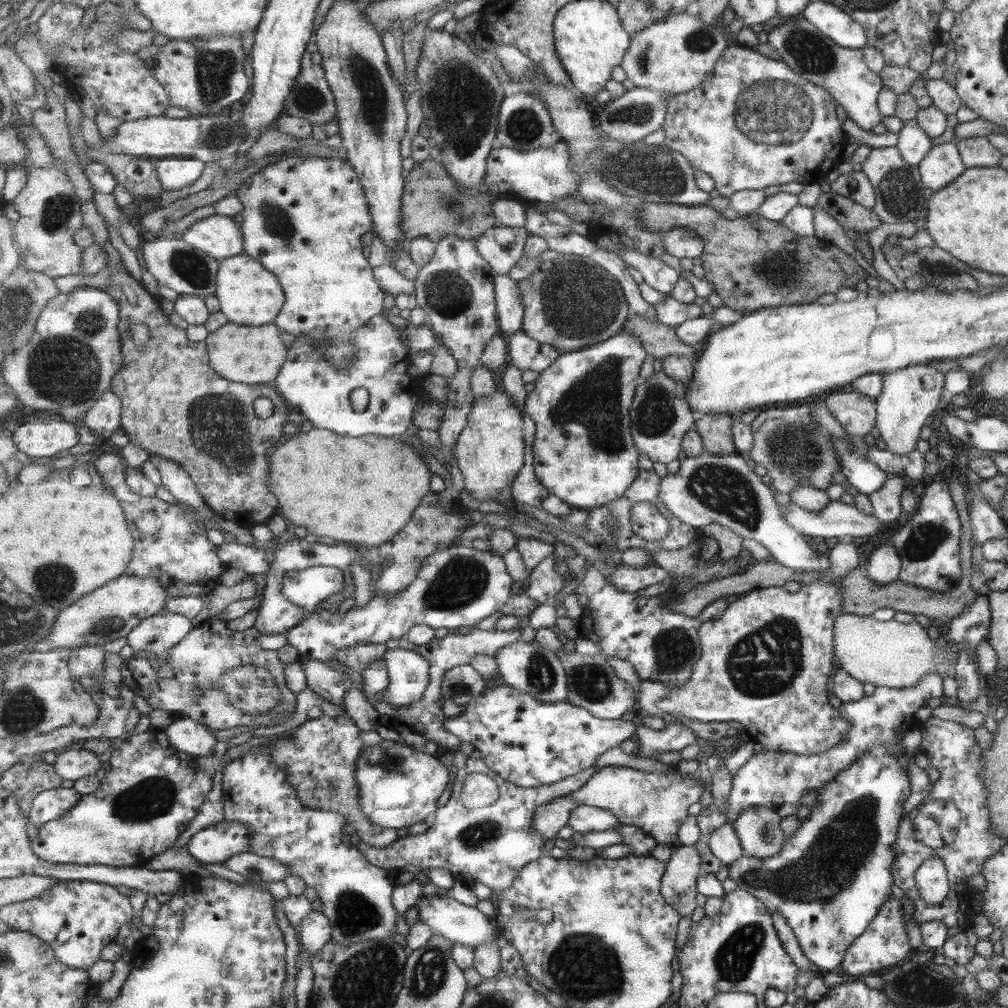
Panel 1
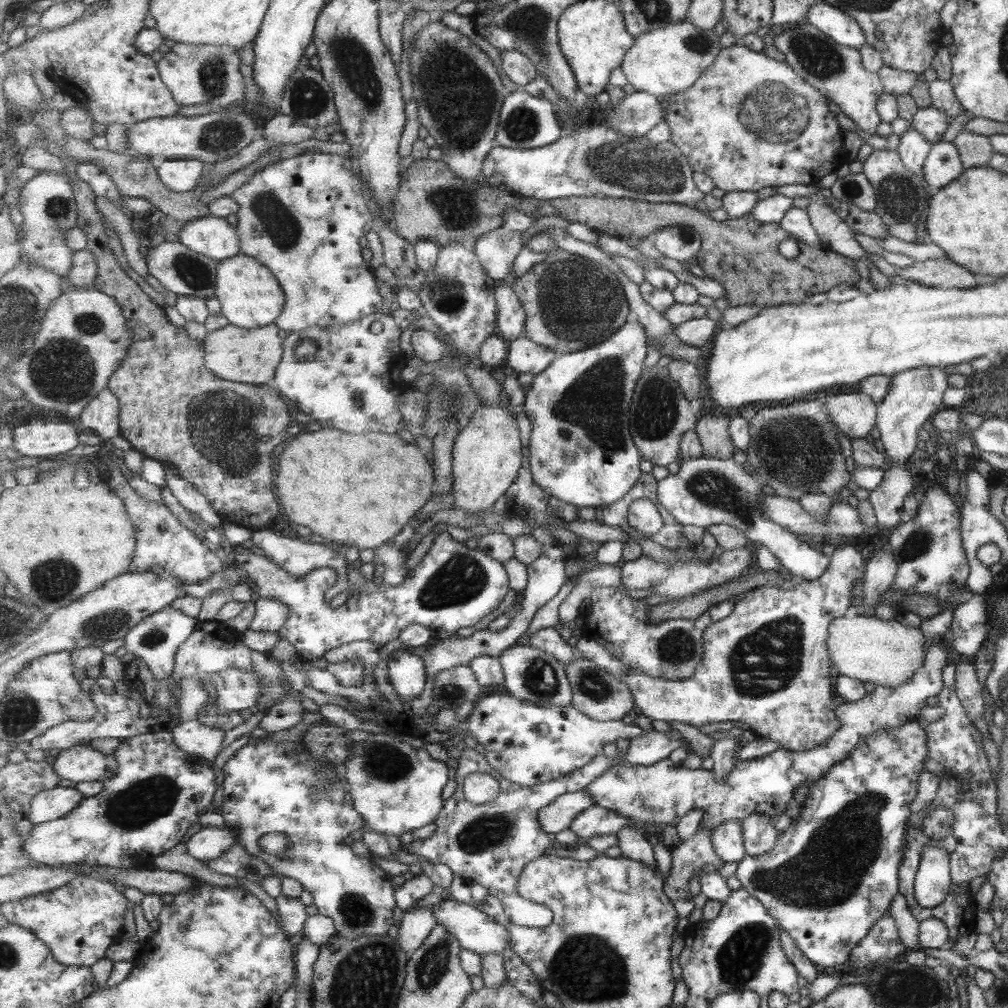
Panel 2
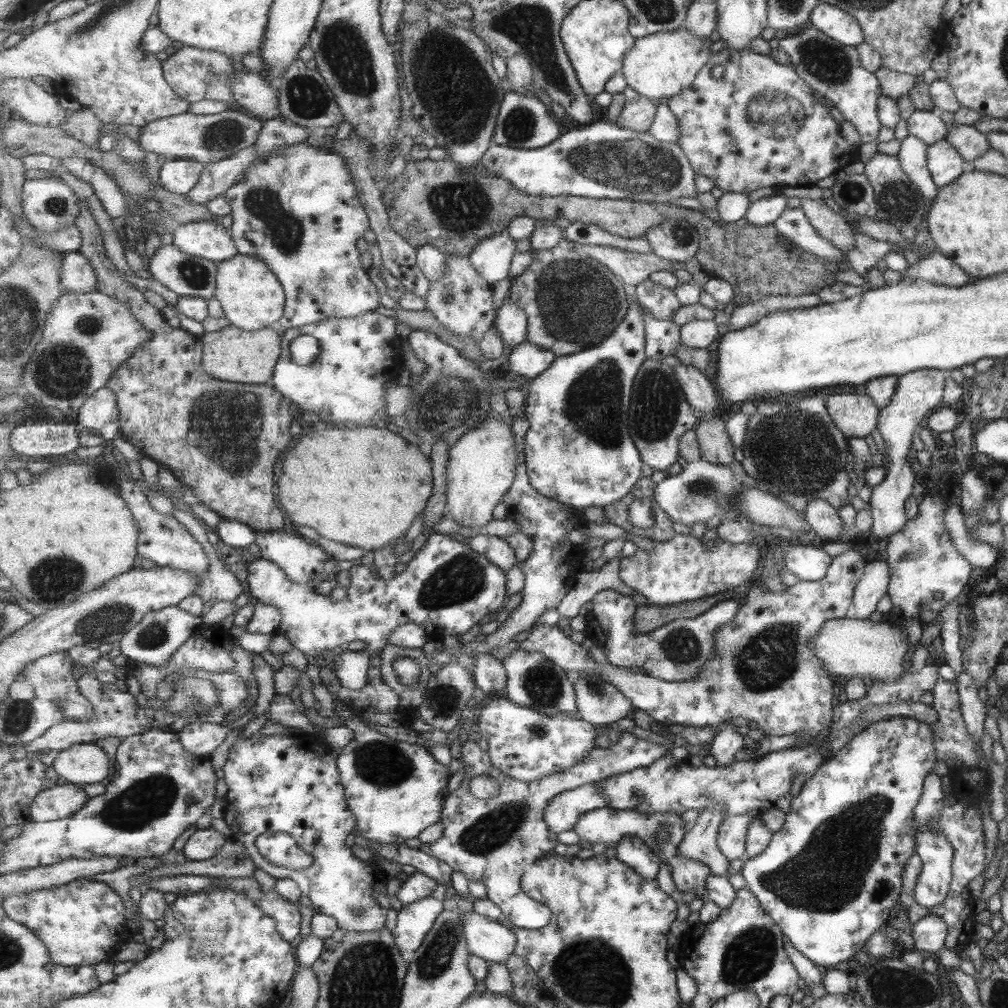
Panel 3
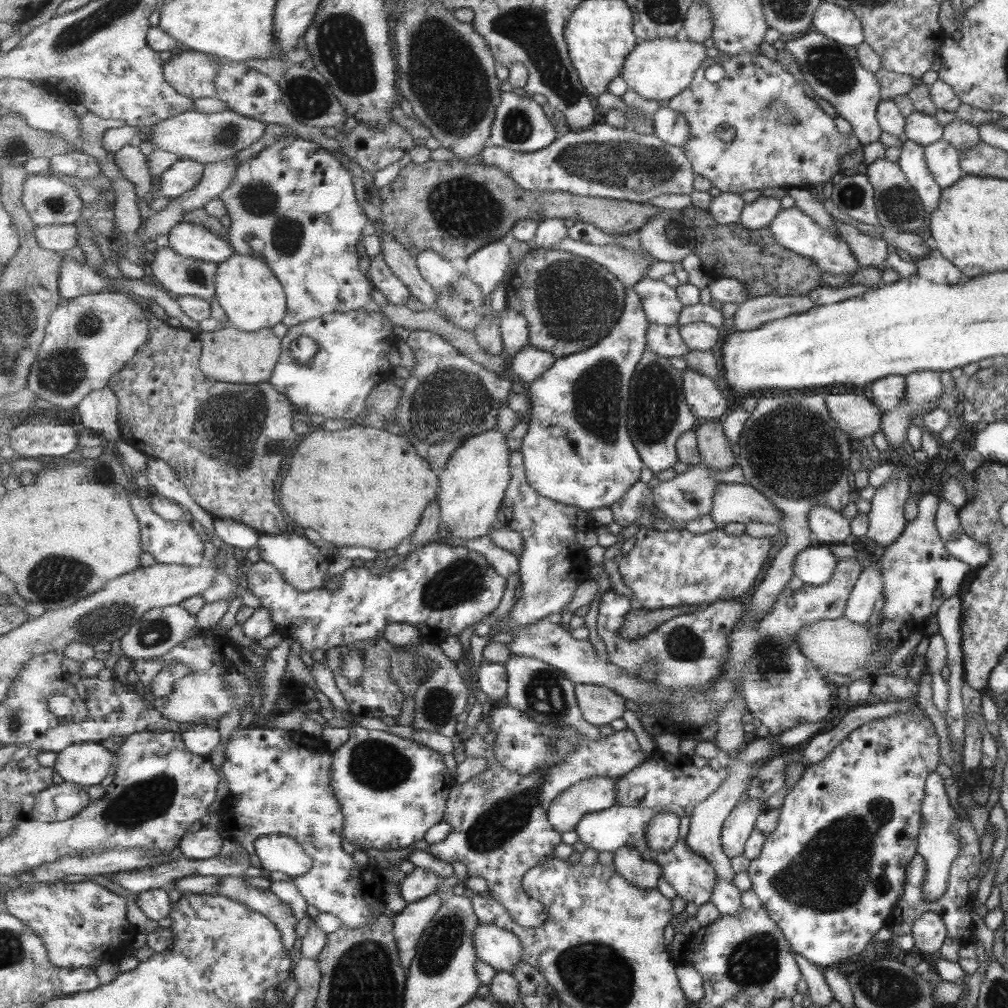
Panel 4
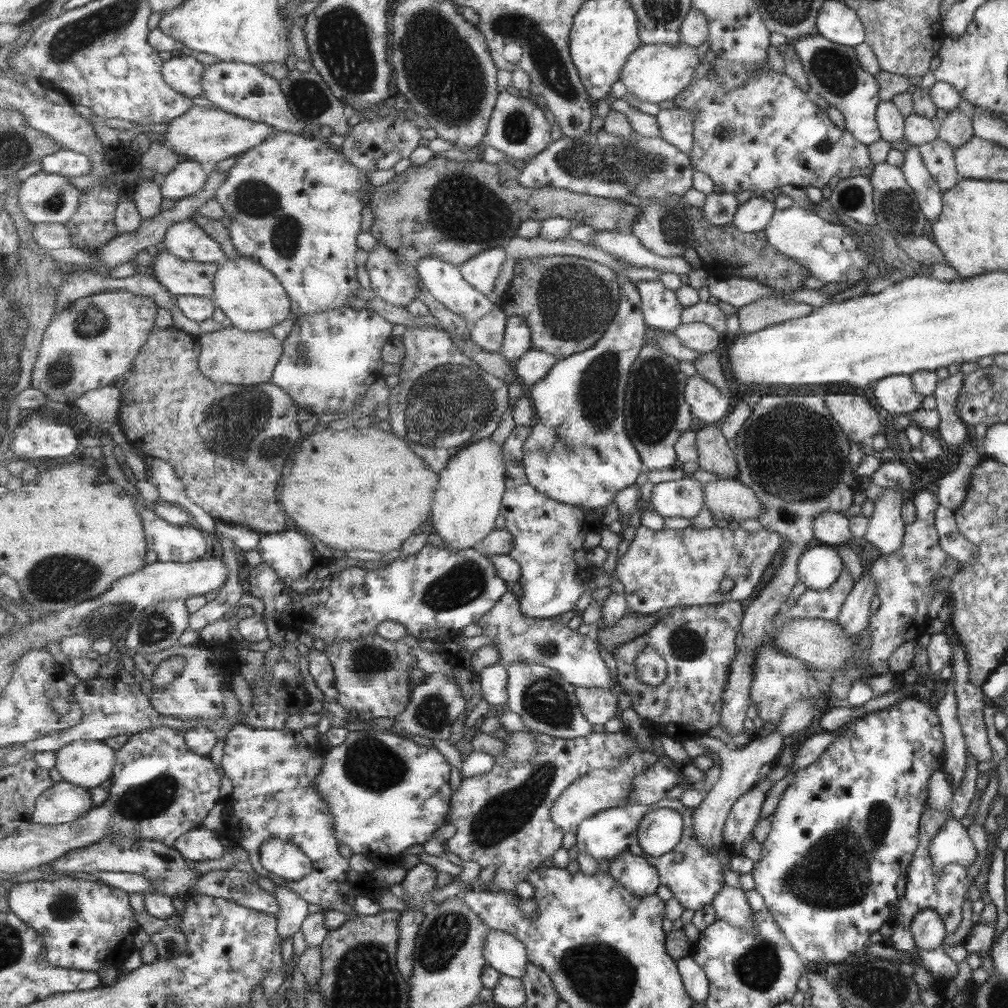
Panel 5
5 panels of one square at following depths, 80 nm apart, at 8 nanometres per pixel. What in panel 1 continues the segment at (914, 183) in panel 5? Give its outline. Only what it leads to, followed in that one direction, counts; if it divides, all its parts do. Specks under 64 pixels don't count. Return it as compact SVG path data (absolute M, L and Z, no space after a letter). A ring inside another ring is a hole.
M915 119L904 121L899 129L897 143L899 154L909 166L916 166L931 148L931 139L920 129Z

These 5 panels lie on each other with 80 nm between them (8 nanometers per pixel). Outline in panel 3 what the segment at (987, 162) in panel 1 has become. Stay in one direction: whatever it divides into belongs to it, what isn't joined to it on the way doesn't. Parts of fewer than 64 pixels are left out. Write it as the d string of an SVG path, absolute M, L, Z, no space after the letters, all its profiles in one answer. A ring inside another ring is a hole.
M957 125L949 127L944 138L964 160L965 164L970 164L972 160L981 158L983 154L990 150L987 137L973 128L973 125Z

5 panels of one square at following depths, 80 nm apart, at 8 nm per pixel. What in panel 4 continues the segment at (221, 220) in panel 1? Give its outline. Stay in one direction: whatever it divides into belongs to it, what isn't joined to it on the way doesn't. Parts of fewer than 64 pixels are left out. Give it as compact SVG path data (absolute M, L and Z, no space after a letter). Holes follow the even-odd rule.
M180 222L169 234L169 246L186 257L221 264L234 256L234 246L205 225Z

